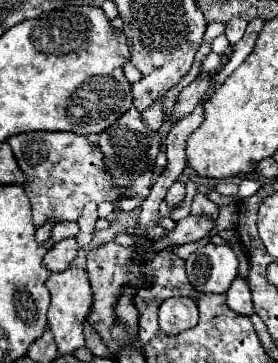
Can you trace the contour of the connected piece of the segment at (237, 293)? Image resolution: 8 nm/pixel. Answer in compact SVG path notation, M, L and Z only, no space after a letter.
M237 276L233 280L233 284L229 286L229 292L225 294L227 296L227 306L233 310L233 312L239 312L239 314L245 314L245 316L251 316L253 314L253 302L251 302L251 292L249 292L249 286L247 282Z

